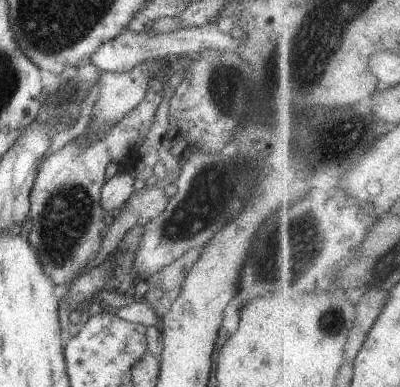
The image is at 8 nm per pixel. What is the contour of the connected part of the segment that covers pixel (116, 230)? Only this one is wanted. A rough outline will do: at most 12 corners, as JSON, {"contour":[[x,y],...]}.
{"contour":[[146,186],[109,222],[92,266],[116,252],[128,230],[167,207],[162,189]]}

